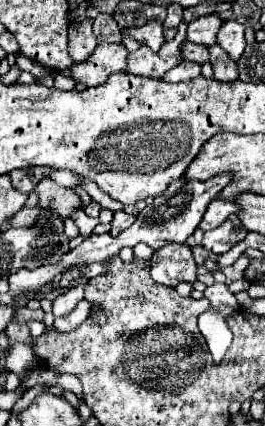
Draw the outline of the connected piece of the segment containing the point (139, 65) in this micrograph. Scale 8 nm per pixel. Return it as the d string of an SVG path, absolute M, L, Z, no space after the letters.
M180 23L178 27L178 35L172 41L166 41L160 51L150 51L146 45L142 45L138 51L128 53L128 65L126 65L126 73L132 75L142 75L142 77L150 77L150 79L162 79L166 71L170 71L172 67L176 67L176 63L180 63L180 45L186 39L186 27L188 23Z

